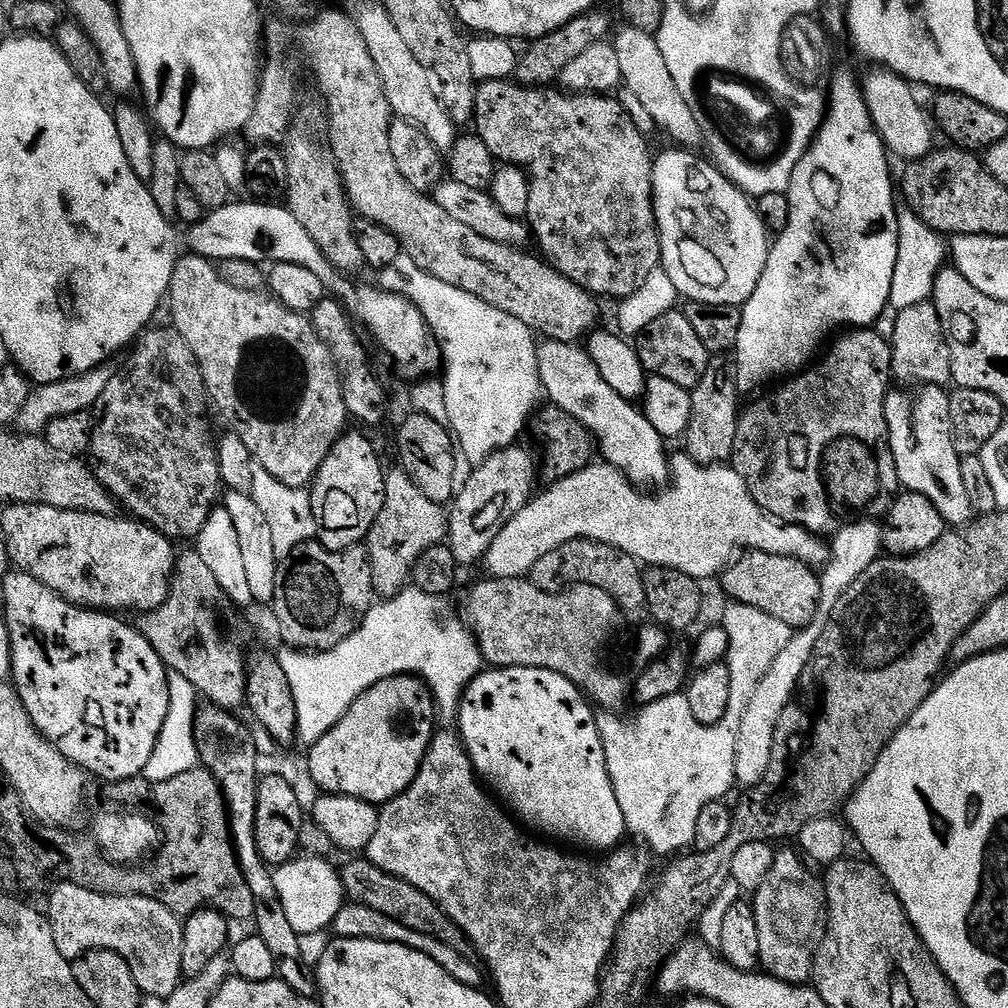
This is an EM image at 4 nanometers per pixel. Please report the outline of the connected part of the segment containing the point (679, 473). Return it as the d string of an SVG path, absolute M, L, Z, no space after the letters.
M684 450L671 457L670 483L655 494L641 490L626 479L619 468L607 462L590 463L574 474L559 477L555 482L557 484L550 485L541 496L533 495L525 508L506 521L504 528L494 538L482 559L483 566L488 567L489 577L498 580L527 577L534 562L538 562L542 554L550 554L550 550L571 540L597 540L630 554L641 565L672 568L701 582L707 582L711 576L719 577L741 550L778 554L800 560L809 566L823 566L830 559L827 539L817 533L807 532L797 524L784 524L781 520L775 520L769 512L762 510L762 506L758 506L758 502L754 502L744 479L727 463L699 464L691 460Z

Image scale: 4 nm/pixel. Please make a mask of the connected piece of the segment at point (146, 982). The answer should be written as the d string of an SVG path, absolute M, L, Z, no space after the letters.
M57 884L51 889L52 897L48 900L46 915L54 930L54 943L62 958L74 962L78 957L93 952L96 948L110 950L122 958L130 966L134 974L134 982L138 982L141 993L145 997L157 996L160 1002L168 999L174 990L185 979L182 970L182 934L184 926L181 917L175 916L162 902L151 900L145 896L103 896L100 892L91 892L82 886L73 884Z

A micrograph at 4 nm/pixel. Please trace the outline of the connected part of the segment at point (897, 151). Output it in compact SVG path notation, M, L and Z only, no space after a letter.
M877 67L876 72L869 74L862 80L864 101L870 110L870 118L876 127L876 133L882 138L885 148L893 157L896 156L903 162L921 160L922 157L933 151L932 132L934 124L929 113L920 109L916 101L913 85L903 80L901 76L895 76L887 68Z

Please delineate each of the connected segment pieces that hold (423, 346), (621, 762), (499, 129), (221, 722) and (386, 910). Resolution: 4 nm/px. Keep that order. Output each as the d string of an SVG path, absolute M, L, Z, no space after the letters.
M248 200L241 204L229 202L221 208L209 211L206 219L208 242L215 248L214 256L216 254L217 261L242 258L261 266L294 263L295 266L306 267L322 282L325 293L339 300L362 328L364 323L363 331L368 331L376 339L377 346L396 363L397 370L409 382L421 381L441 367L440 346L428 329L426 318L422 318L418 306L414 306L405 296L399 296L383 287L356 285L352 281L355 279L337 270L322 254L322 250L318 250L314 238L310 238L310 233L298 223L298 218L294 218L292 211L283 203L251 204Z
M728 602L725 605L722 627L728 635L726 663L730 670L730 706L718 723L700 724L698 718L694 718L690 702L684 694L643 705L633 720L624 721L620 714L612 710L601 711L596 718L598 734L602 738L606 754L606 770L614 786L614 798L618 798L618 806L622 806L627 831L631 835L633 832L638 839L645 840L653 853L661 852L664 856L669 855L668 857L687 849L693 843L694 826L698 826L698 814L702 814L702 806L715 800L724 800L727 792L734 788L736 784L734 746L742 714L746 714L746 706L750 698L754 698L758 682L762 680L774 658L778 658L778 654L794 634L794 629L786 626L786 622L778 622L778 618L754 606L735 602Z
M511 79L485 80L476 90L476 111L474 113L475 135L486 142L486 150L500 164L515 164L524 169L528 177L528 210L526 224L534 240L544 247L543 255L560 275L570 278L579 288L592 293L593 297L616 296L623 298L634 294L650 278L660 262L660 231L656 225L656 211L652 205L652 165L654 152L648 149L649 141L638 132L634 122L627 116L619 101L608 94L573 94L556 86L526 88Z
M205 703L196 710L196 745L200 751L200 764L214 774L224 792L224 805L228 808L228 830L232 833L232 844L236 847L236 857L246 878L246 886L250 886L250 894L256 899L256 915L254 917L255 935L266 942L267 949L276 960L275 975L290 990L303 996L315 997L316 973L307 959L302 958L302 938L292 929L286 918L286 910L282 910L282 902L278 898L278 890L274 890L272 881L273 869L258 854L258 842L254 838L254 814L258 802L258 771L256 772L256 755L258 749L253 733L248 733L231 711Z
M352 858L345 868L339 869L340 881L344 887L345 897L353 904L365 904L370 910L378 910L386 918L398 921L415 932L431 934L434 939L460 953L461 957L468 958L473 955L474 949L466 934L451 918L436 905L434 900L422 894L418 886L410 886L402 878L374 866L367 858Z

